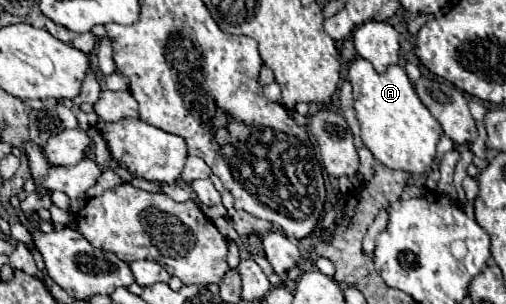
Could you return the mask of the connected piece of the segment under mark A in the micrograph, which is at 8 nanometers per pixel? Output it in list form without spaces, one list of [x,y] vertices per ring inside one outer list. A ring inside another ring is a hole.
[[[356,57],[348,67],[348,81],[354,89],[354,109],[362,129],[360,135],[372,155],[386,167],[426,173],[436,157],[442,127],[418,99],[406,71],[400,65],[390,65],[384,73],[378,73],[370,61]]]

